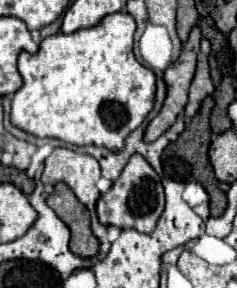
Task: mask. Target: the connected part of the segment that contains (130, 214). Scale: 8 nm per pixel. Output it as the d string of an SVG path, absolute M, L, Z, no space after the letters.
M135 153L123 173L117 181L113 181L111 189L99 197L97 201L97 217L103 225L115 225L121 229L137 229L141 233L151 233L163 213L165 207L165 195L159 175L153 171L153 167Z

